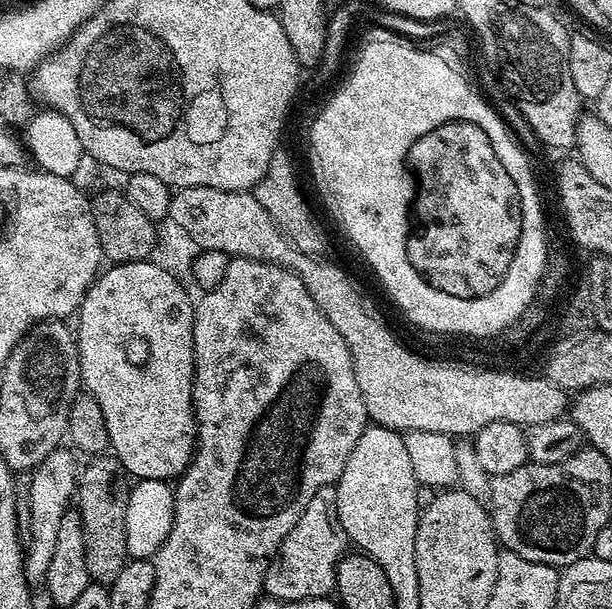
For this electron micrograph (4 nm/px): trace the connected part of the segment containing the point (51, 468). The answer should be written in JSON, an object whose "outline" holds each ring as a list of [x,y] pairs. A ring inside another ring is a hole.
{"outline":[[[59,447],[55,451],[51,451],[51,455],[47,455],[47,459],[43,459],[37,468],[32,470],[29,477],[31,531],[27,534],[27,548],[24,550],[23,556],[25,579],[30,586],[40,586],[47,575],[47,567],[51,567],[59,523],[63,520],[66,511],[71,508],[71,502],[75,497],[79,476],[79,464],[77,465],[76,459],[78,460],[68,448]]]}

